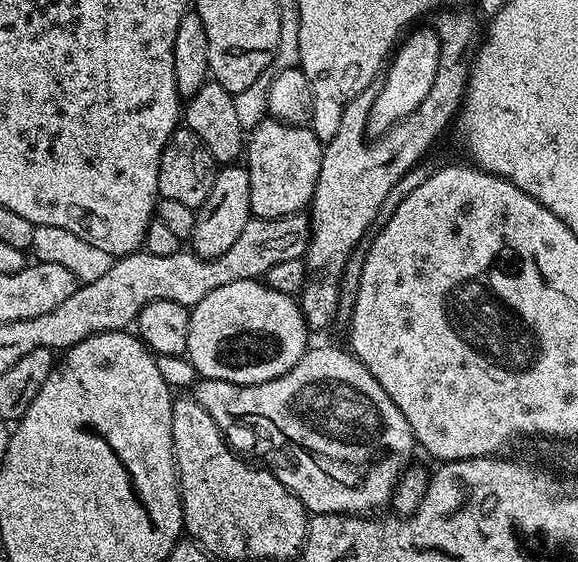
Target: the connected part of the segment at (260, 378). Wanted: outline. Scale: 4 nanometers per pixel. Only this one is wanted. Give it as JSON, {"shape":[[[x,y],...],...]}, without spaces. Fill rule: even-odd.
{"shape":[[[261,279],[255,281],[236,281],[235,283],[227,283],[227,287],[215,287],[215,291],[211,291],[211,295],[207,295],[199,304],[192,306],[189,314],[187,356],[189,362],[194,365],[202,378],[211,381],[230,381],[231,383],[239,383],[240,385],[267,383],[271,379],[275,379],[279,375],[291,371],[295,367],[295,363],[299,363],[299,359],[304,355],[306,349],[310,348],[311,341],[309,341],[309,336],[311,336],[311,330],[309,326],[305,324],[305,315],[301,311],[300,304],[298,304],[294,298],[275,291]]]}

